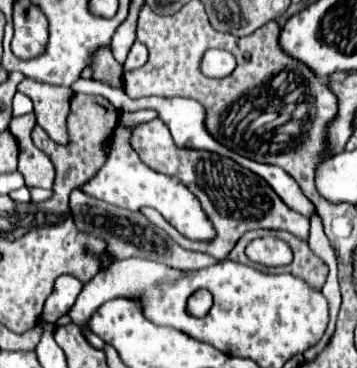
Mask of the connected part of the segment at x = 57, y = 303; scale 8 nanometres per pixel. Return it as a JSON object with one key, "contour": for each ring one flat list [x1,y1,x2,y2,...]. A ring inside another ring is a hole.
{"contour":[[59,276,51,296,45,302,43,314,67,314,81,292,83,284,73,276]]}

